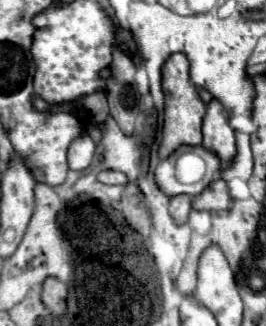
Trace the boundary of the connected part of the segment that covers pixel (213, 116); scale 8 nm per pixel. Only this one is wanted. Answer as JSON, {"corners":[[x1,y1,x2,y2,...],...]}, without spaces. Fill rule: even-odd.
{"corners":[[216,99,208,103,202,133,204,133,202,145,208,151,216,153,222,163,220,167,226,169,232,163,232,159,236,157,236,145,234,145,234,131,228,125,228,115]]}

